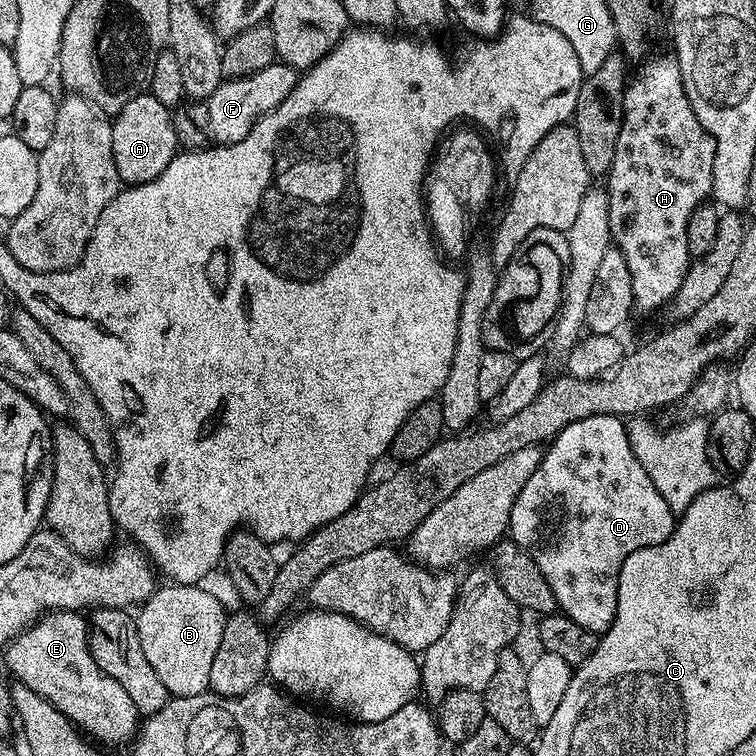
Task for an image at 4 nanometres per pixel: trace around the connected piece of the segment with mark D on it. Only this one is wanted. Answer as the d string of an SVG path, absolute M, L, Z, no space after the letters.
M591 416L570 422L543 449L538 470L530 474L530 482L522 486L522 494L518 494L514 510L510 510L508 532L512 541L534 558L534 566L550 582L557 609L578 626L602 634L614 622L622 562L646 546L666 542L676 522L666 498L658 494L658 486L650 482L650 474L634 458L625 421L618 416Z

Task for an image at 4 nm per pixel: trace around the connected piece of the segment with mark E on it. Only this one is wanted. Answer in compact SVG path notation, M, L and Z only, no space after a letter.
M45 612L31 628L19 632L7 644L3 649L4 660L19 683L34 690L34 694L42 694L42 698L49 700L77 729L83 730L89 737L101 740L98 741L101 745L124 744L128 739L129 743L137 735L140 711L134 706L130 694L126 694L125 687L101 670L92 657L92 651L88 648L90 624L82 617L80 612Z

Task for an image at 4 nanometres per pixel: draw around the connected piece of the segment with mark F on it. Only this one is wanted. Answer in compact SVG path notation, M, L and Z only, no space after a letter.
M283 62L266 66L266 70L258 70L258 74L233 80L225 78L206 102L210 110L211 139L220 146L242 142L242 138L246 138L246 134L254 130L254 126L263 116L270 114L278 106L282 106L286 98L290 98L297 79L297 69Z

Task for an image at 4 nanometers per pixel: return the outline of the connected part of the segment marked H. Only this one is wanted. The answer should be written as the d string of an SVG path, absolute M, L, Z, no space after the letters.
M675 55L656 56L643 61L636 69L636 77L634 75L627 81L627 88L624 92L624 116L621 118L621 130L617 136L616 149L614 150L614 158L612 165L606 175L606 191L609 200L609 218L610 218L610 234L612 235L611 243L626 258L626 262L630 266L630 282L632 283L632 303L635 311L639 312L656 312L660 307L671 305L673 298L678 294L678 290L682 286L682 282L686 278L690 267L690 253L688 251L688 227L692 221L692 216L696 213L697 208L705 203L704 199L712 196L712 167L714 166L714 154L716 147L714 146L714 138L707 130L700 125L698 118L694 114L694 110L688 101L688 95L684 89L682 82L682 74L680 73L680 64L676 61Z

